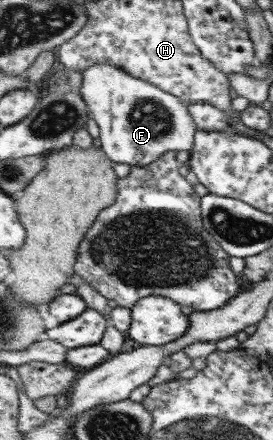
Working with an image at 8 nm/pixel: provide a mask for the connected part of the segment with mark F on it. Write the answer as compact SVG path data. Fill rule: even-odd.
M97 63L84 72L81 95L89 105L91 118L99 127L99 141L103 150L113 162L126 163L129 166L146 167L170 151L188 151L195 146L195 135L198 130L192 117L189 104L139 76L130 75L123 67L112 63Z

